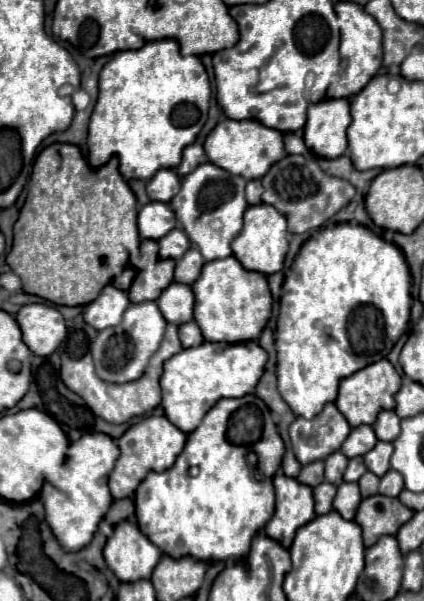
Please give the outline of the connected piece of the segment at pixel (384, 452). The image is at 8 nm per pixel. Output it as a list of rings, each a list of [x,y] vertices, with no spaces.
[[[377,441],[377,445],[365,455],[367,469],[373,471],[377,477],[383,477],[383,473],[387,473],[387,469],[389,469],[391,453],[393,453],[393,445],[391,443]]]

